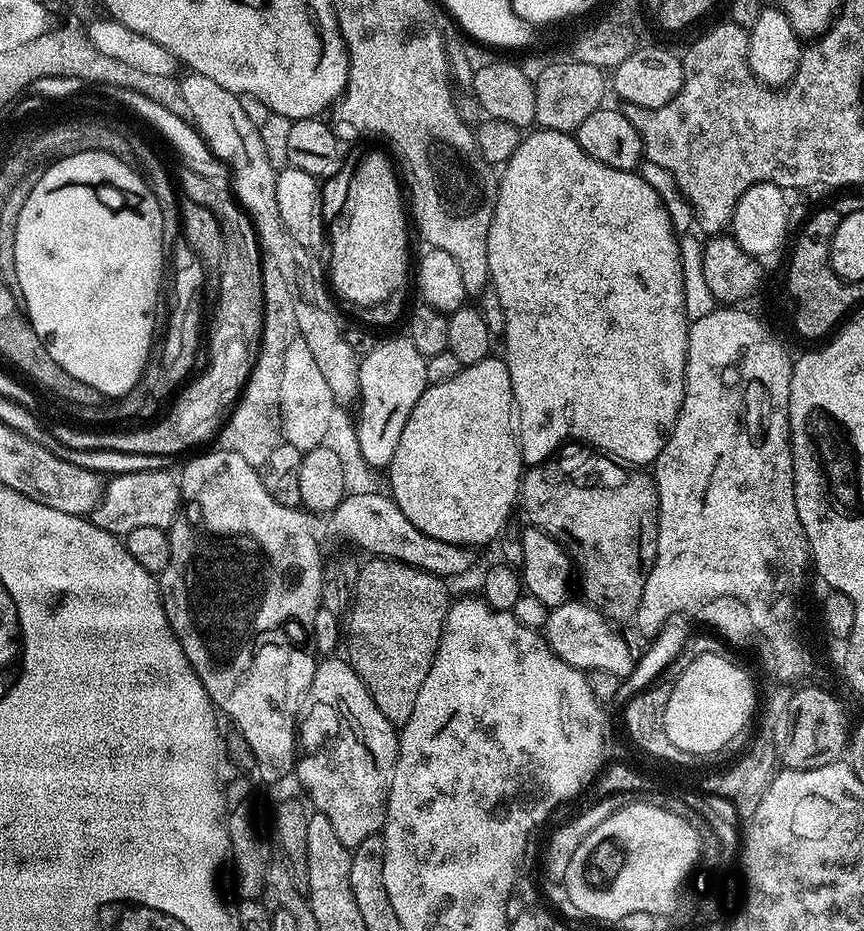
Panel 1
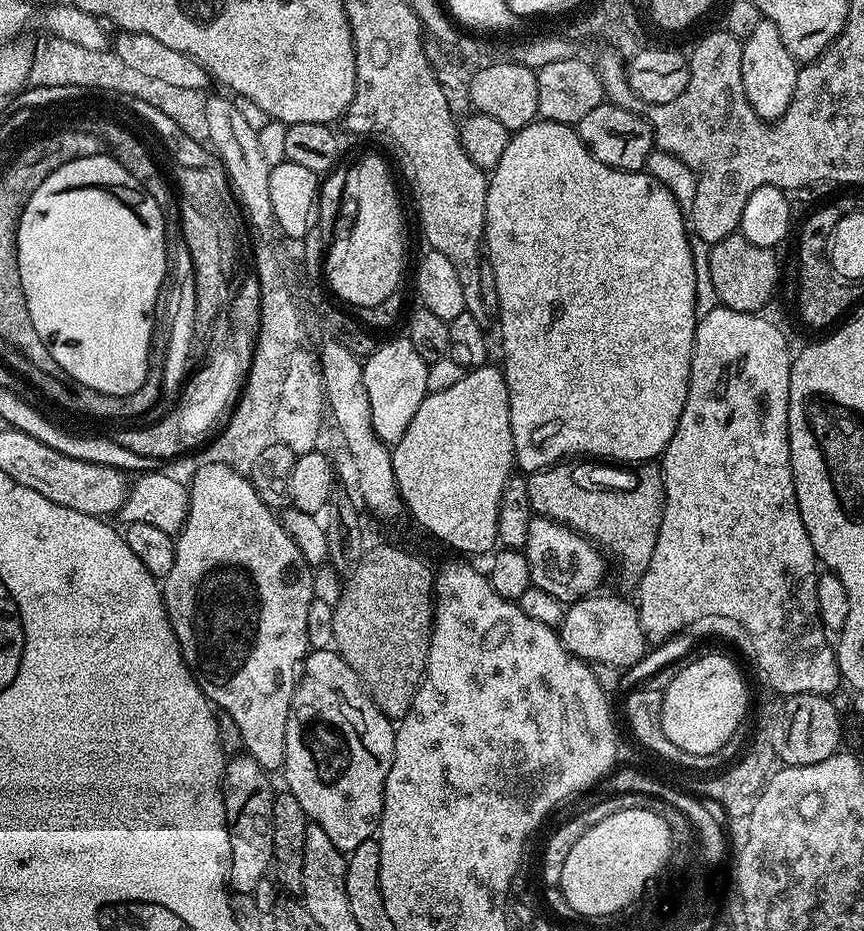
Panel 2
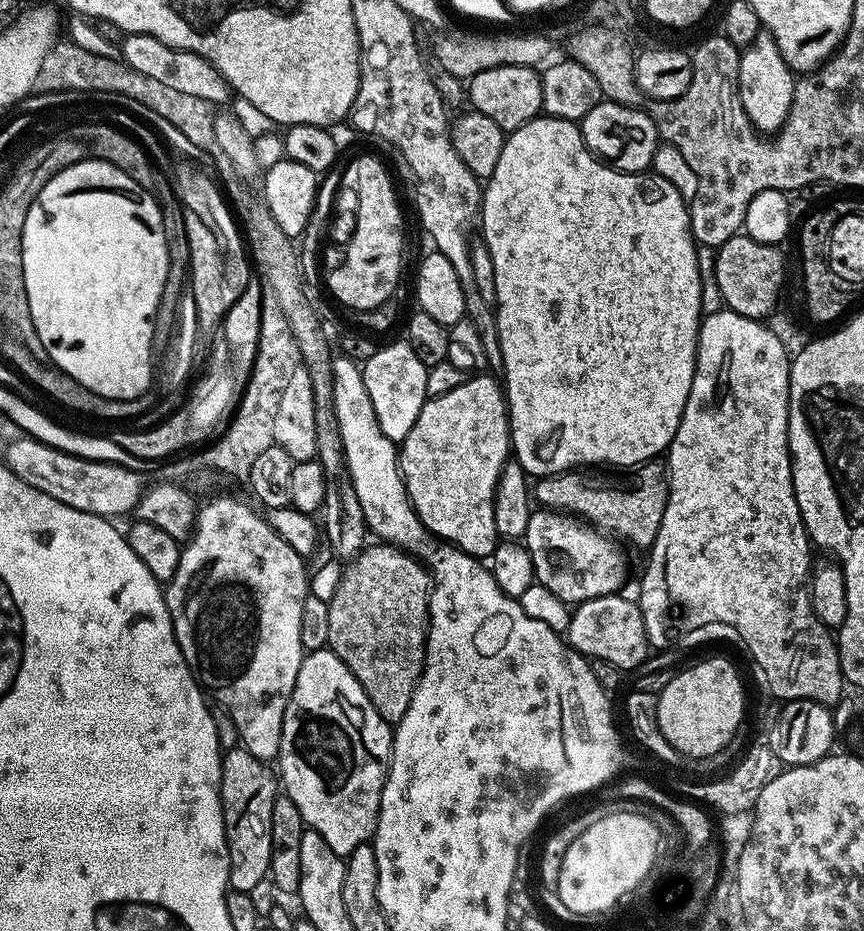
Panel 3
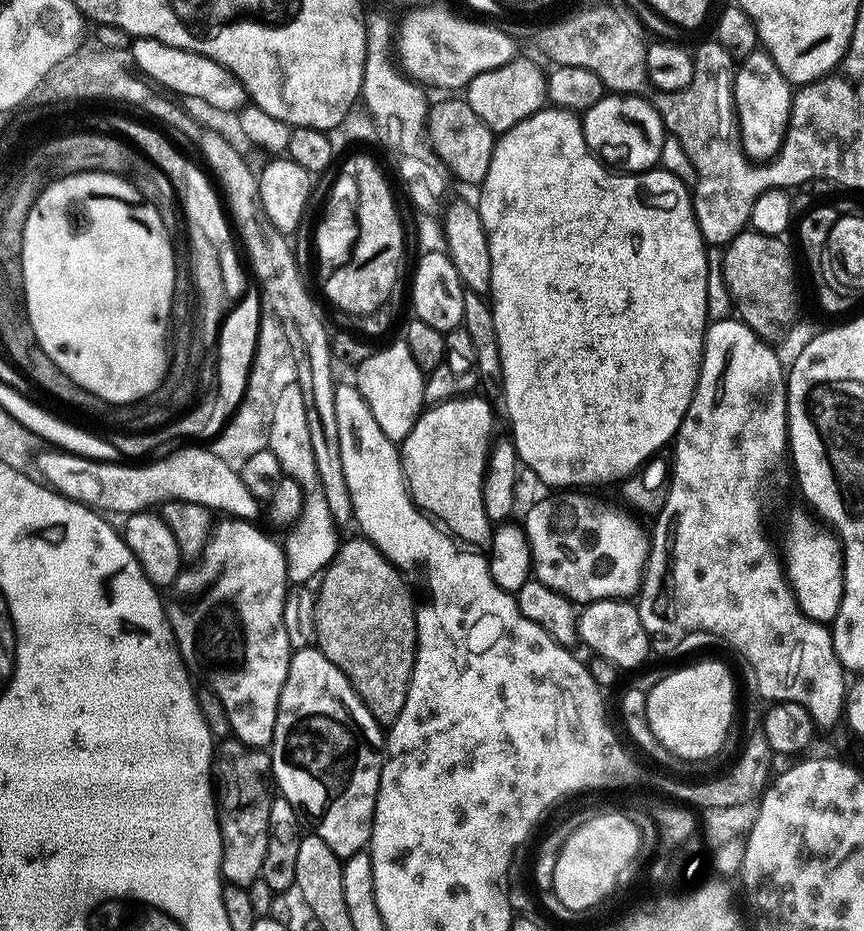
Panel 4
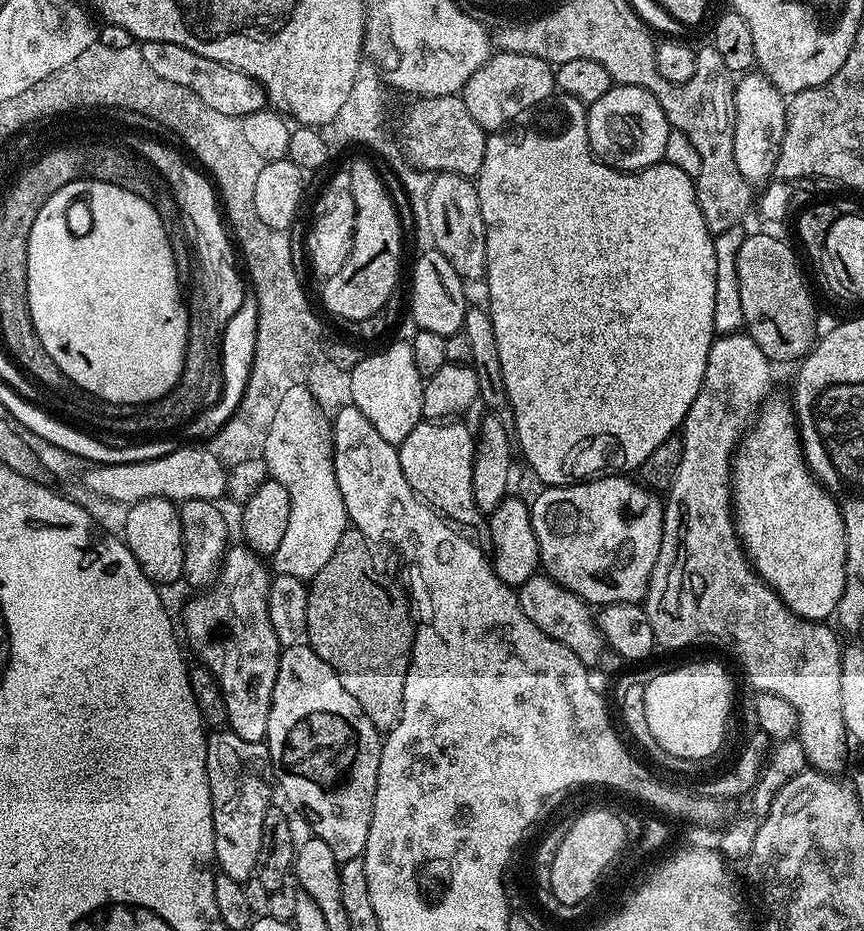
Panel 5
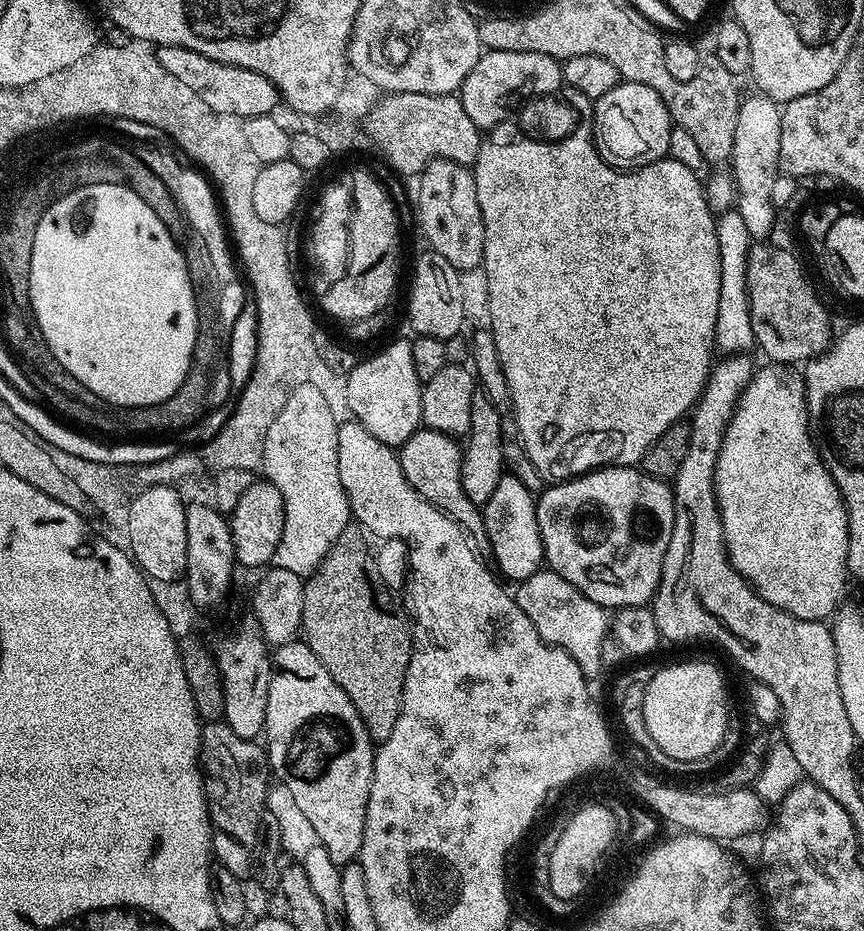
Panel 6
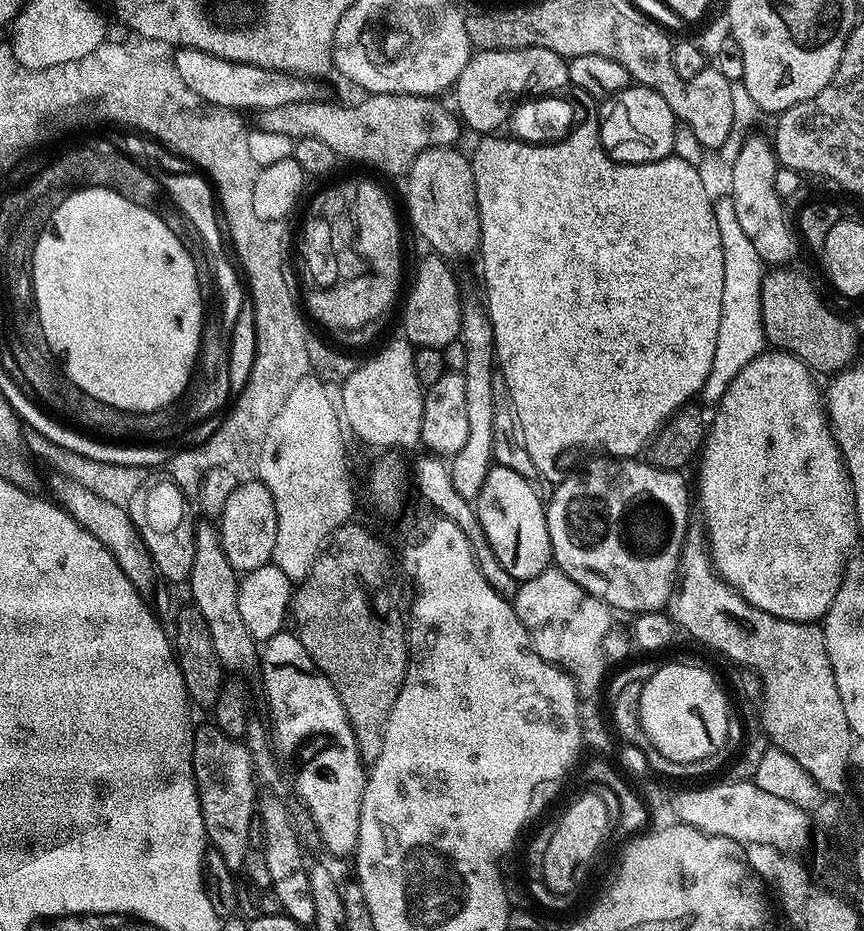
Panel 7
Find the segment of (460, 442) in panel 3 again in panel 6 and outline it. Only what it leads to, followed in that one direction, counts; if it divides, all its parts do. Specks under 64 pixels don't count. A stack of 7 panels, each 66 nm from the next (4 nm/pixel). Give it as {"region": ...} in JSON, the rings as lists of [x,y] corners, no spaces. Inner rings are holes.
{"region":[[[421,427],[406,443],[399,445],[398,455],[404,476],[408,484],[422,494],[438,510],[442,510],[449,518],[455,520],[472,542],[477,554],[485,558],[491,557],[492,547],[486,534],[483,511],[470,498],[466,498],[466,490],[462,490],[462,448],[453,437],[435,432],[433,428]]]}

